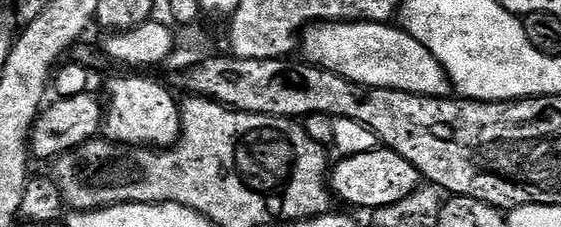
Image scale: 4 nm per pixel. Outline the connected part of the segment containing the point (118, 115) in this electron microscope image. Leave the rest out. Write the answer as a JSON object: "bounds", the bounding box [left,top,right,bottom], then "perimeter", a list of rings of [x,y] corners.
{"bounds":[102,76,181,148],"perimeter":[[[115,76],[107,84],[102,135],[115,144],[132,144],[138,148],[173,147],[181,134],[180,101],[163,84],[147,76]]]}

